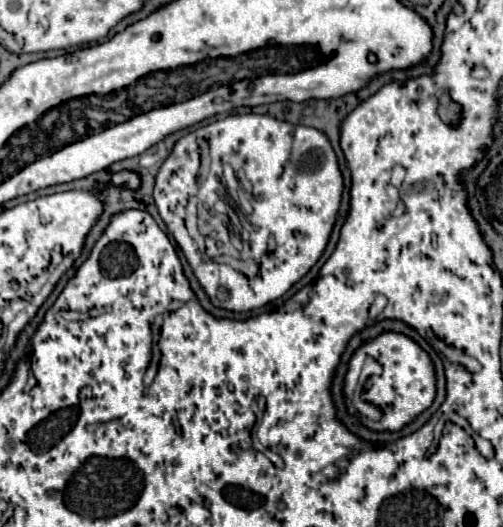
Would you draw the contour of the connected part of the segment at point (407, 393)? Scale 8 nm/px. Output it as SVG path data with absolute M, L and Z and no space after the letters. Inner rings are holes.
M383 331L381 335L365 341L361 347L355 349L355 353L351 355L349 363L347 363L347 373L345 373L345 385L343 385L343 393L345 402L349 412L353 415L355 409L350 403L361 375L362 368L367 357L373 357L381 363L383 371L381 375L371 375L365 381L365 389L361 393L361 397L369 403L373 403L375 407L379 407L383 411L379 421L369 421L365 417L359 417L359 421L371 429L371 431L385 431L385 433L393 433L393 431L401 431L405 425L409 425L417 415L421 415L427 407L431 407L435 395L437 395L437 385L435 385L435 367L433 361L429 357L429 353L415 343L411 337L403 335L403 333L395 333L395 331Z

